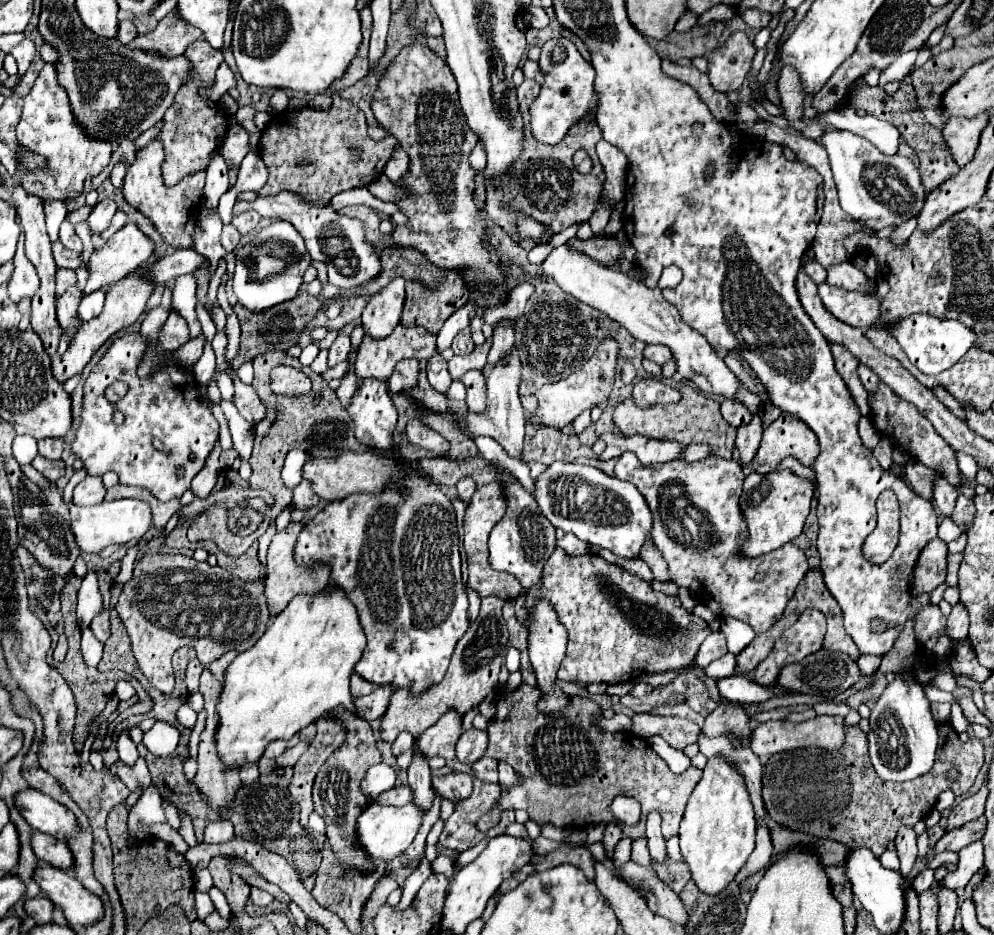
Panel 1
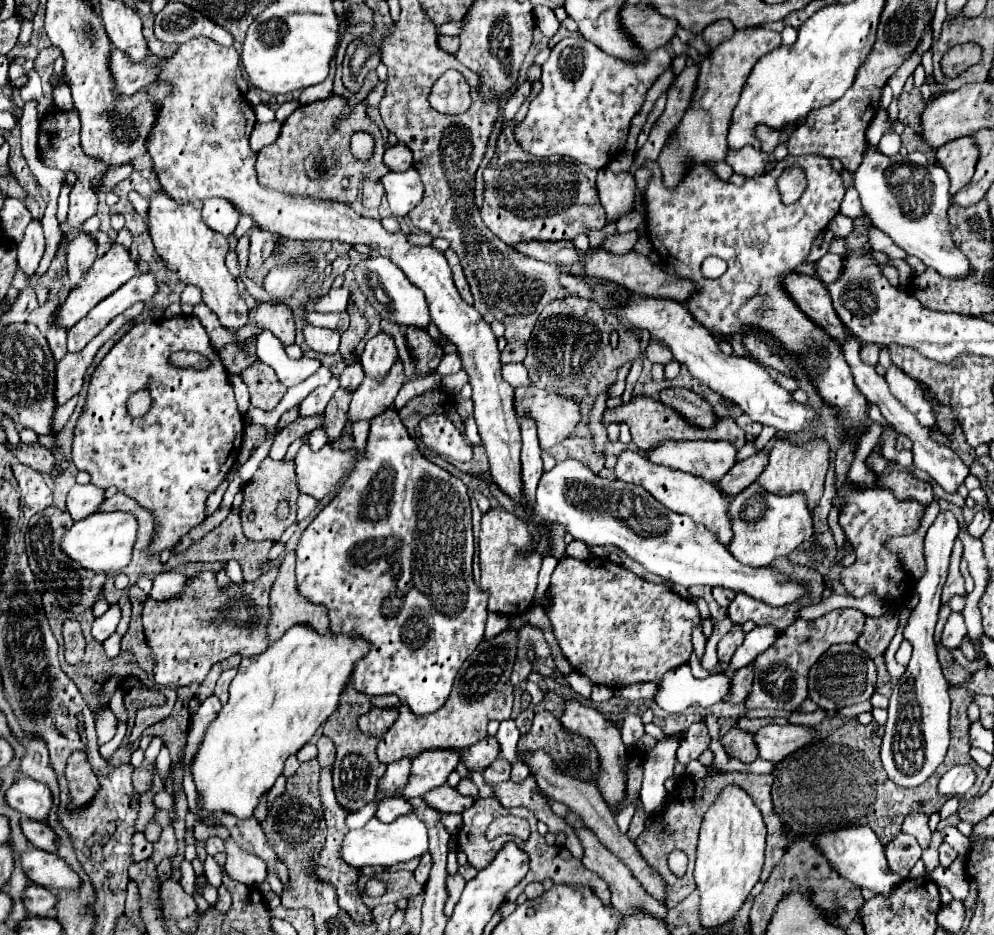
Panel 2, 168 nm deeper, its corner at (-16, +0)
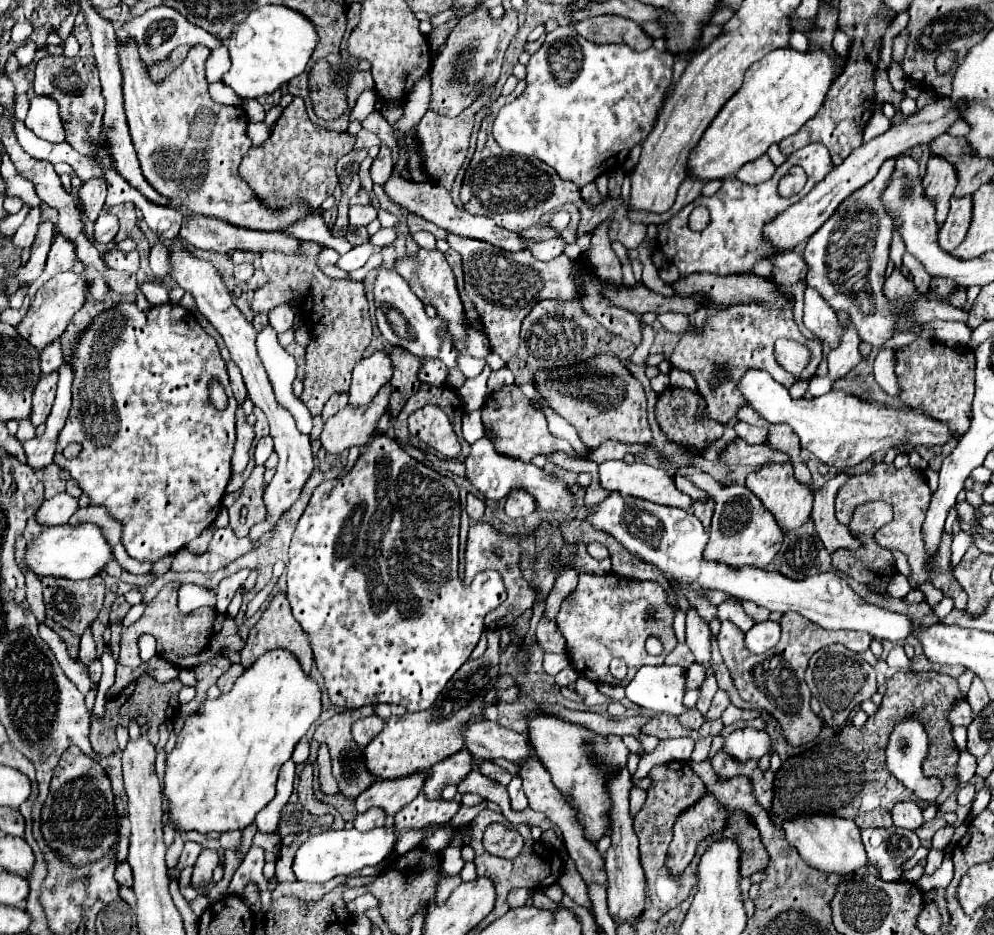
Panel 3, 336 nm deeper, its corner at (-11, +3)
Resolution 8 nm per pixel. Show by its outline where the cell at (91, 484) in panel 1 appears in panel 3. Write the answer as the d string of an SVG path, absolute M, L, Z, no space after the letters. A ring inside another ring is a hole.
M59 493L47 501L43 501L43 505L37 511L37 519L43 525L65 525L71 515L79 509L79 499L71 497L69 493Z

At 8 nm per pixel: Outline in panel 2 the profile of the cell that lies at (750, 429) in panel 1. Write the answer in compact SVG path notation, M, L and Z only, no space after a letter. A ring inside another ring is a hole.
M764 452L754 454L746 460L734 464L734 468L718 480L720 492L724 492L724 496L728 496L728 498L736 496L744 488L748 488L752 482L756 482L756 476L760 476L760 472L764 470L766 464L768 464L768 456Z

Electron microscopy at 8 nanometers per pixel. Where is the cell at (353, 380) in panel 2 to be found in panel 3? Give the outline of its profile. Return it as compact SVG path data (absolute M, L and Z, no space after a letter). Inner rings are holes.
M343 391L343 393L333 393L331 395L331 399L325 403L325 407L323 407L323 419L329 415L335 415L337 411L341 411L345 405L347 405L347 401L349 401L349 393L347 391Z

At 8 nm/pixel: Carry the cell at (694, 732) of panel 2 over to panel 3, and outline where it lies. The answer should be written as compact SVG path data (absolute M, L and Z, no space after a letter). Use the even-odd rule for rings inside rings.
M689 709L687 715L681 715L681 717L679 717L679 721L681 721L681 725L692 730L698 730L699 727L705 723L703 715L701 715L697 709Z

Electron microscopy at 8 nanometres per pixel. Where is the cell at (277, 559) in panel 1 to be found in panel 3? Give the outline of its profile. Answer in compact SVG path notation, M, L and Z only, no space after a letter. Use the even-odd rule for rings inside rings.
M279 591L271 603L267 605L267 609L263 611L261 619L255 623L255 627L249 631L249 637L247 637L247 645L241 653L241 665L251 665L251 661L255 661L257 657L261 657L265 651L269 649L277 649L277 647L283 647L283 649L289 649L291 653L295 653L303 665L305 671L309 671L315 663L315 657L313 657L313 649L311 649L311 641L309 641L309 635L303 633L303 627L299 625L299 621L293 617L291 613L291 605L287 601L287 595L283 591Z

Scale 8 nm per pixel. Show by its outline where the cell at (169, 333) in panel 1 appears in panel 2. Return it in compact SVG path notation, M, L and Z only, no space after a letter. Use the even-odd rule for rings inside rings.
M172 316L148 322L136 322L102 358L90 376L86 404L78 416L78 424L72 440L72 462L78 472L88 472L90 482L102 490L116 486L118 492L132 496L140 506L156 516L156 536L148 546L150 554L174 548L182 536L206 518L206 498L226 478L240 454L244 434L244 418L236 408L234 392L228 380L228 372L212 348L210 338L194 316ZM172 352L200 352L212 366L206 370L178 368L170 362ZM138 390L150 390L152 406L142 418L132 418L126 410L126 400Z

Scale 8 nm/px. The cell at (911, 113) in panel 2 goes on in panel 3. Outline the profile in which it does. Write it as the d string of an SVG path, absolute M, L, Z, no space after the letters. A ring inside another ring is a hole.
M877 69L877 73L875 73L875 97L877 97L877 101L881 101L881 103L889 101L889 103L893 103L895 107L899 107L901 101L903 101L903 97L905 97L905 93L903 93L903 91L899 93L899 91L895 91L895 89L891 87L885 69Z

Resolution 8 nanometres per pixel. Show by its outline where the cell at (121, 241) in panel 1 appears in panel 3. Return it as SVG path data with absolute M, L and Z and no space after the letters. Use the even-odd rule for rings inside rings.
M67 271L67 273L55 275L33 297L25 319L17 325L19 335L25 337L27 341L31 341L31 345L35 345L37 349L43 349L45 345L49 345L51 341L55 341L57 337L63 335L63 331L69 325L69 321L73 319L73 315L83 307L87 291L89 291L89 283L81 273Z

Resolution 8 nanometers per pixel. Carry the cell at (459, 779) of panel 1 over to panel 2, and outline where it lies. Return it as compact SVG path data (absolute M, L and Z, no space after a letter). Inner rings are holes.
M442 784L440 788L434 788L434 790L426 792L426 794L422 796L422 800L424 800L430 808L436 808L436 812L442 812L442 814L464 812L466 808L470 808L470 806L474 804L472 798L460 796L458 790L450 788L448 784Z

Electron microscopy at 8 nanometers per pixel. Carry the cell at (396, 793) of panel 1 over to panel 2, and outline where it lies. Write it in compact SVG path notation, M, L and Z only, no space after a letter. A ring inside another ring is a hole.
M386 798L386 800L382 800L380 804L378 804L378 808L376 808L376 818L380 820L380 822L392 822L392 820L396 820L398 816L402 816L402 814L408 814L412 810L412 806L410 806L410 802L406 800L402 800L402 798Z

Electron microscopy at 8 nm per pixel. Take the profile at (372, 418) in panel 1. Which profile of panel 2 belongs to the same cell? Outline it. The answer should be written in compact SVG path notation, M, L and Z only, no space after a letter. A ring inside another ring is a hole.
M394 408L376 416L370 422L370 436L366 442L364 458L344 478L340 492L330 500L330 504L326 504L322 508L322 512L302 532L298 546L296 546L296 582L298 582L300 596L304 596L312 604L322 604L328 610L332 634L346 634L350 638L364 638L366 642L370 642L368 654L354 664L354 672L348 680L350 686L354 686L358 692L362 692L366 696L396 694L400 698L400 704L408 704L408 708L418 716L432 714L444 706L446 698L450 696L458 668L464 664L464 660L476 650L476 646L484 638L484 624L486 624L486 616L488 616L488 610L486 610L488 594L479 589L472 580L472 552L474 552L474 542L472 542L470 498L468 498L464 482L458 476L452 476L446 470L438 468L436 464L428 462L420 454L416 442L408 436L408 432L406 432L404 424L400 422L398 412Z

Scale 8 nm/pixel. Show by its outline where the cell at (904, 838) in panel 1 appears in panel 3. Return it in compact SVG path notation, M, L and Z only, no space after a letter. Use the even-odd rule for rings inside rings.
M901 801L893 807L893 825L895 827L905 827L905 829L919 829L923 825L923 815L921 807L913 801Z

